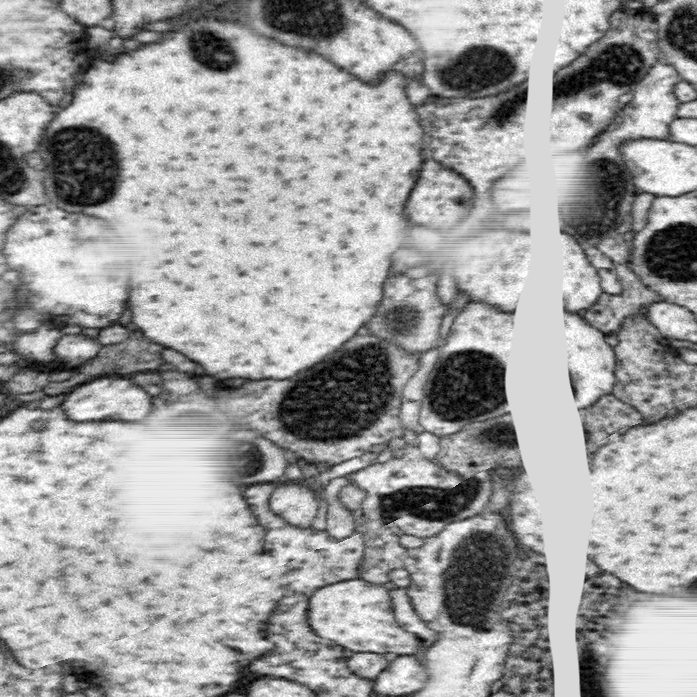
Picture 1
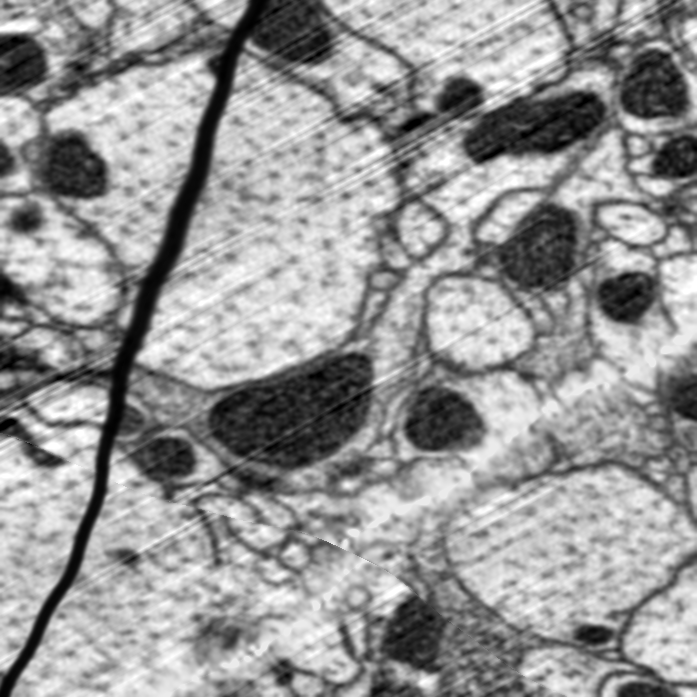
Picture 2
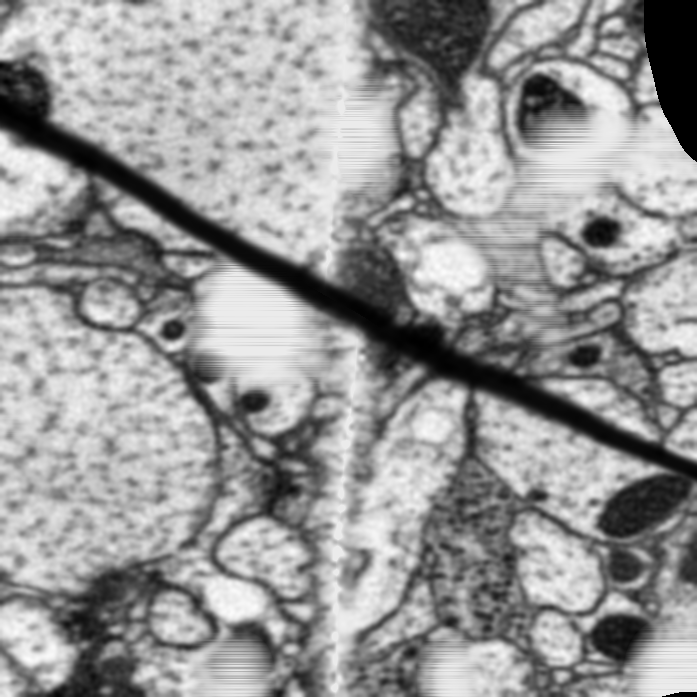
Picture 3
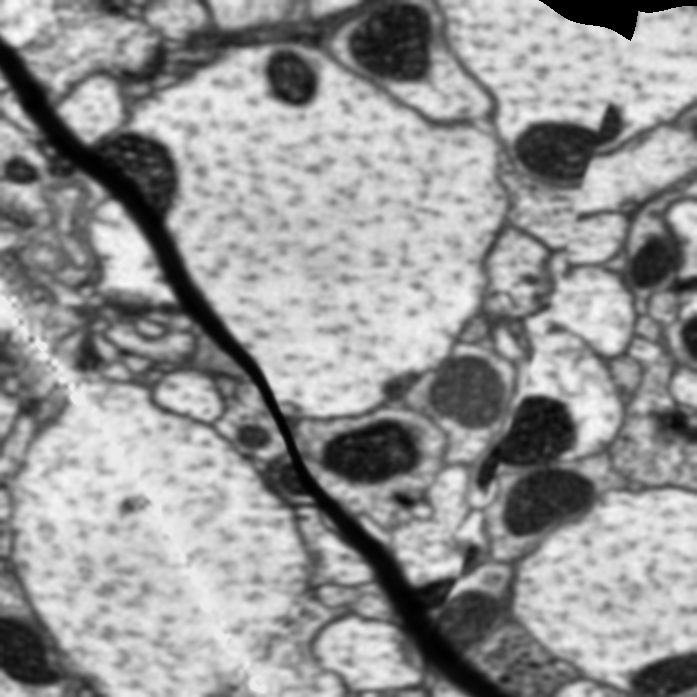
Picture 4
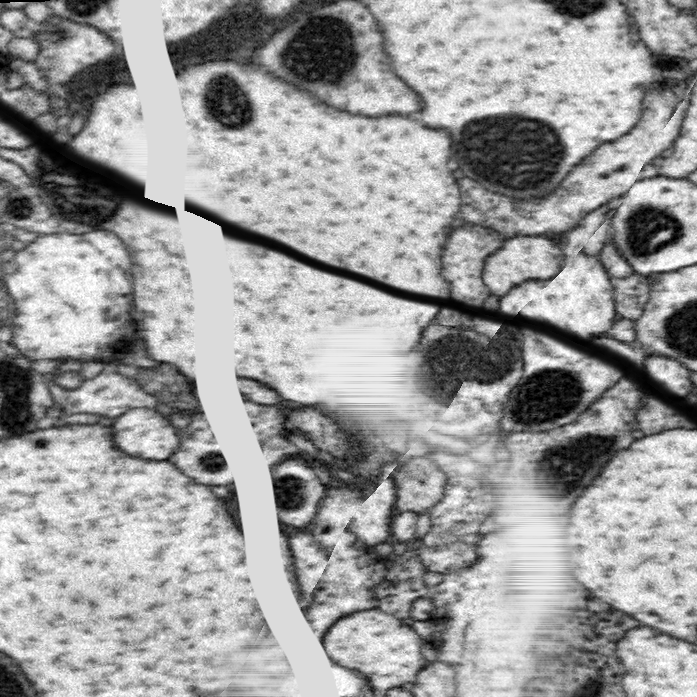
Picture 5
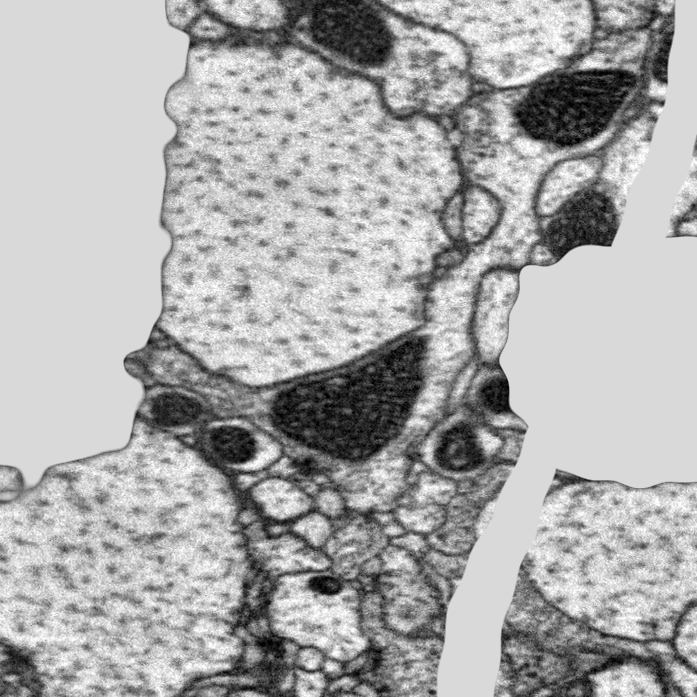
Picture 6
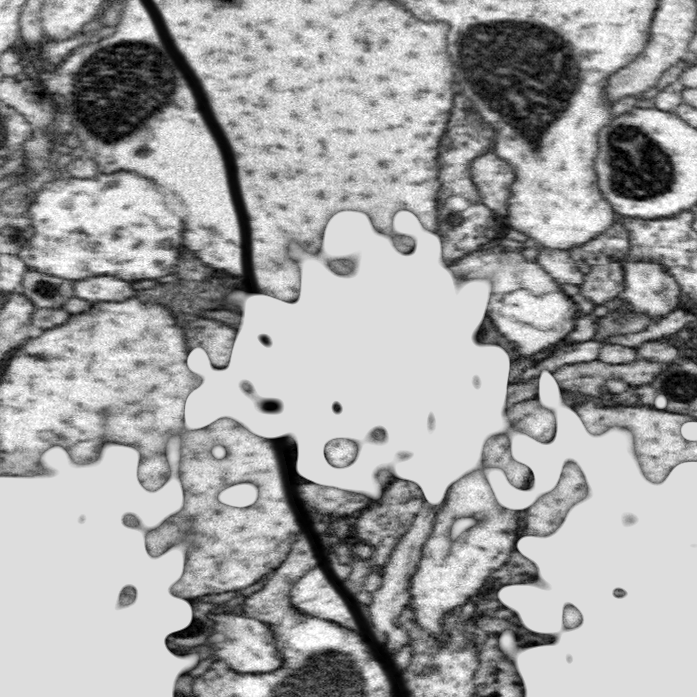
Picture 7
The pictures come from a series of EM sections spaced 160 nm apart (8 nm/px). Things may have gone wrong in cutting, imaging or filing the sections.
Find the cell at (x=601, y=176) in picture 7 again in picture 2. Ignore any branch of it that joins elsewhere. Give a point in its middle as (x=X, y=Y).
(x=635, y=225)

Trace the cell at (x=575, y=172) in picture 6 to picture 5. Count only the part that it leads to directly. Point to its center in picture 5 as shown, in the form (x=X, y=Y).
(x=519, y=261)

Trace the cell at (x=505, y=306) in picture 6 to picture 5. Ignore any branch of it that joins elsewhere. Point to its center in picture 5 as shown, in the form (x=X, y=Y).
(x=573, y=295)

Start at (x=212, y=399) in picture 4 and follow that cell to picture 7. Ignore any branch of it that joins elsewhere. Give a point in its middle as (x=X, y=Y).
(x=222, y=347)

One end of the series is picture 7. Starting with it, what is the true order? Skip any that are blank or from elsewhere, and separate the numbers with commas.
7, 3, 5, 4, 1, 2, 6

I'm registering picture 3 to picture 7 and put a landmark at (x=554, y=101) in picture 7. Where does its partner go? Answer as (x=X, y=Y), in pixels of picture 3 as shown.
(x=471, y=40)

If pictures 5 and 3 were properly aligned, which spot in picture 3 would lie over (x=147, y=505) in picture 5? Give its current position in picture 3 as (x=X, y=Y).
(x=96, y=380)

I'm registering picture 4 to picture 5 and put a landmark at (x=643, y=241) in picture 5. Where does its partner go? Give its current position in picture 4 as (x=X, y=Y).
(x=678, y=246)

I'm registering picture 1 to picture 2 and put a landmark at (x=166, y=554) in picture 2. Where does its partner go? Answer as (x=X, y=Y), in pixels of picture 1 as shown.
(x=203, y=548)

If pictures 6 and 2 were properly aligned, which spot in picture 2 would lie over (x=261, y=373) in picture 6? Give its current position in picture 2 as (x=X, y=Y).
(x=196, y=391)

